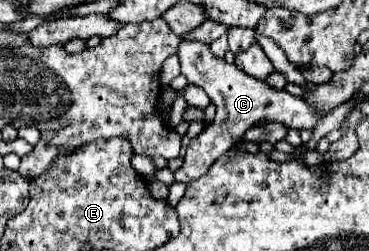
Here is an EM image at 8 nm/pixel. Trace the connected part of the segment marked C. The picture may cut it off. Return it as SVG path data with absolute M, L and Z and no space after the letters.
M183 39L179 43L177 57L181 63L181 73L187 77L189 83L205 89L211 103L217 105L217 115L213 123L207 129L203 129L201 135L191 139L187 153L183 157L183 165L181 169L175 171L175 183L191 183L203 177L211 169L211 163L215 163L229 147L233 147L243 135L243 131L253 127L257 121L259 123L283 123L285 127L291 127L297 131L315 129L315 125L321 121L321 113L313 105L303 101L303 97L277 91L269 87L265 81L259 81L243 73L233 63L227 63L225 59L215 57L207 43Z

